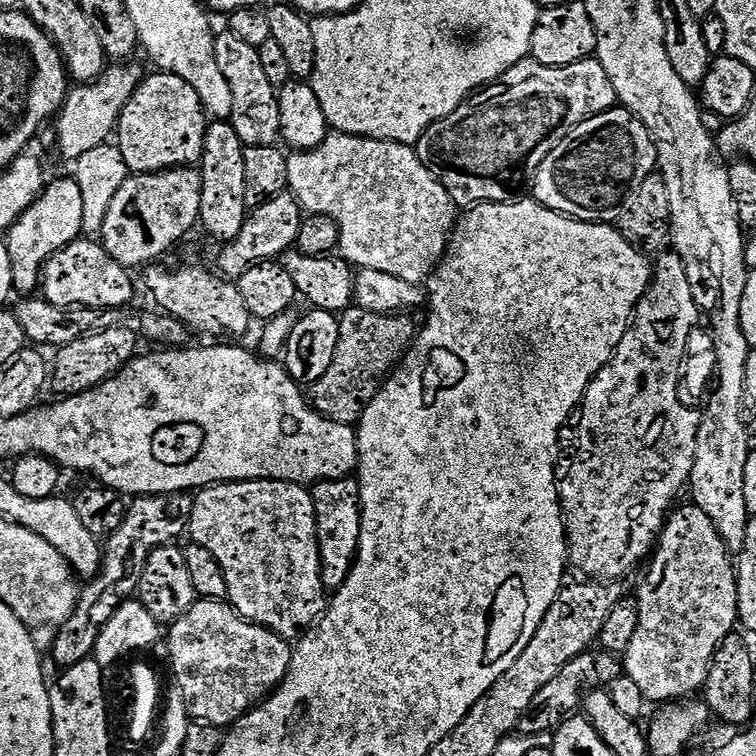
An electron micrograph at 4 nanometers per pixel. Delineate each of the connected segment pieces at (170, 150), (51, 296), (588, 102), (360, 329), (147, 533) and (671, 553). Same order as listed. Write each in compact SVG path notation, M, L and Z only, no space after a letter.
M153 71L153 76L145 75L136 86L125 108L121 110L119 123L115 127L114 140L125 165L132 174L162 172L166 168L192 166L204 155L204 133L206 113L203 102L189 82L176 77L173 73Z
M78 238L60 248L44 264L41 272L41 293L43 299L63 308L124 308L134 296L131 273L114 262L103 245L90 238Z
M525 58L510 66L510 70L502 73L493 83L473 92L446 118L434 121L420 135L420 141L414 146L416 156L422 162L422 166L430 170L432 176L448 176L450 172L456 172L462 178L470 178L472 182L482 182L484 204L511 204L519 193L516 191L519 190L520 183L523 180L525 183L524 167L528 164L528 155L531 152L539 153L549 143L548 136L555 137L565 126L581 124L590 116L609 112L617 107L617 104L616 91L606 70L602 70L599 60L589 58L579 60L577 64L555 68Z
M351 306L339 313L338 350L330 370L318 382L310 385L310 403L316 411L339 424L355 425L372 394L382 381L399 365L413 339L413 329L403 324L399 315L374 313Z
M185 493L174 495L141 496L135 497L122 524L118 530L105 541L100 574L91 579L88 586L81 587L77 597L77 609L86 613L93 610L107 610L111 607L110 602L114 598L114 590L120 587L132 570L132 556L136 550L136 544L150 541L151 545L160 547L164 544L173 543L187 531L189 514L192 512L193 499Z
M687 507L671 513L659 533L652 565L634 593L638 626L622 656L623 675L633 680L645 701L653 700L656 706L699 693L712 656L738 624L736 569L728 565L721 529L700 508Z

